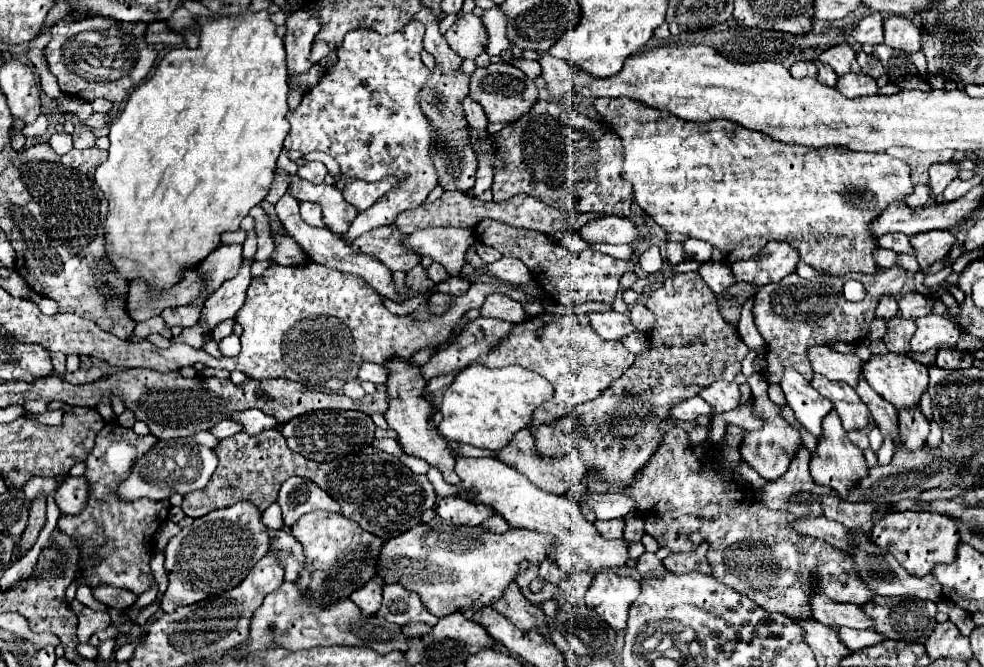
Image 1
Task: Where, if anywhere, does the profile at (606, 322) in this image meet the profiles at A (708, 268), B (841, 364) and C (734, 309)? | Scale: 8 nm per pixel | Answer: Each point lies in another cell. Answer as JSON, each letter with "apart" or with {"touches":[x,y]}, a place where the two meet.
{"A":"apart","B":"apart","C":"apart"}

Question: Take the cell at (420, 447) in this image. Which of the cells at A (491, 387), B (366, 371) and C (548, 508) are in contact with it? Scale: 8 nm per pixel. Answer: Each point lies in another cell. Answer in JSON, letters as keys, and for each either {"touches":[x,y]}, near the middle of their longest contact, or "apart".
{"A":{"touches":[443,436]},"B":{"touches":[388,372]},"C":{"touches":[454,467]}}

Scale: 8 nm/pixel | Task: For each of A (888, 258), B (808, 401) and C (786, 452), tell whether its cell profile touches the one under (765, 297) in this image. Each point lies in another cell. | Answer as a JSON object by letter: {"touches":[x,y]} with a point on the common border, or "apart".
{"A":{"touches":[887,266]},"B":{"touches":[793,369]},"C":{"touches":[764,378]}}

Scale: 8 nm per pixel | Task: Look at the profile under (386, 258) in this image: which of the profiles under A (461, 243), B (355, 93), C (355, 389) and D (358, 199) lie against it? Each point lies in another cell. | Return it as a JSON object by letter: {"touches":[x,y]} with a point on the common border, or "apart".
{"A":{"touches":[407,247]},"B":{"touches":[370,231]},"C":"apart","D":"apart"}

